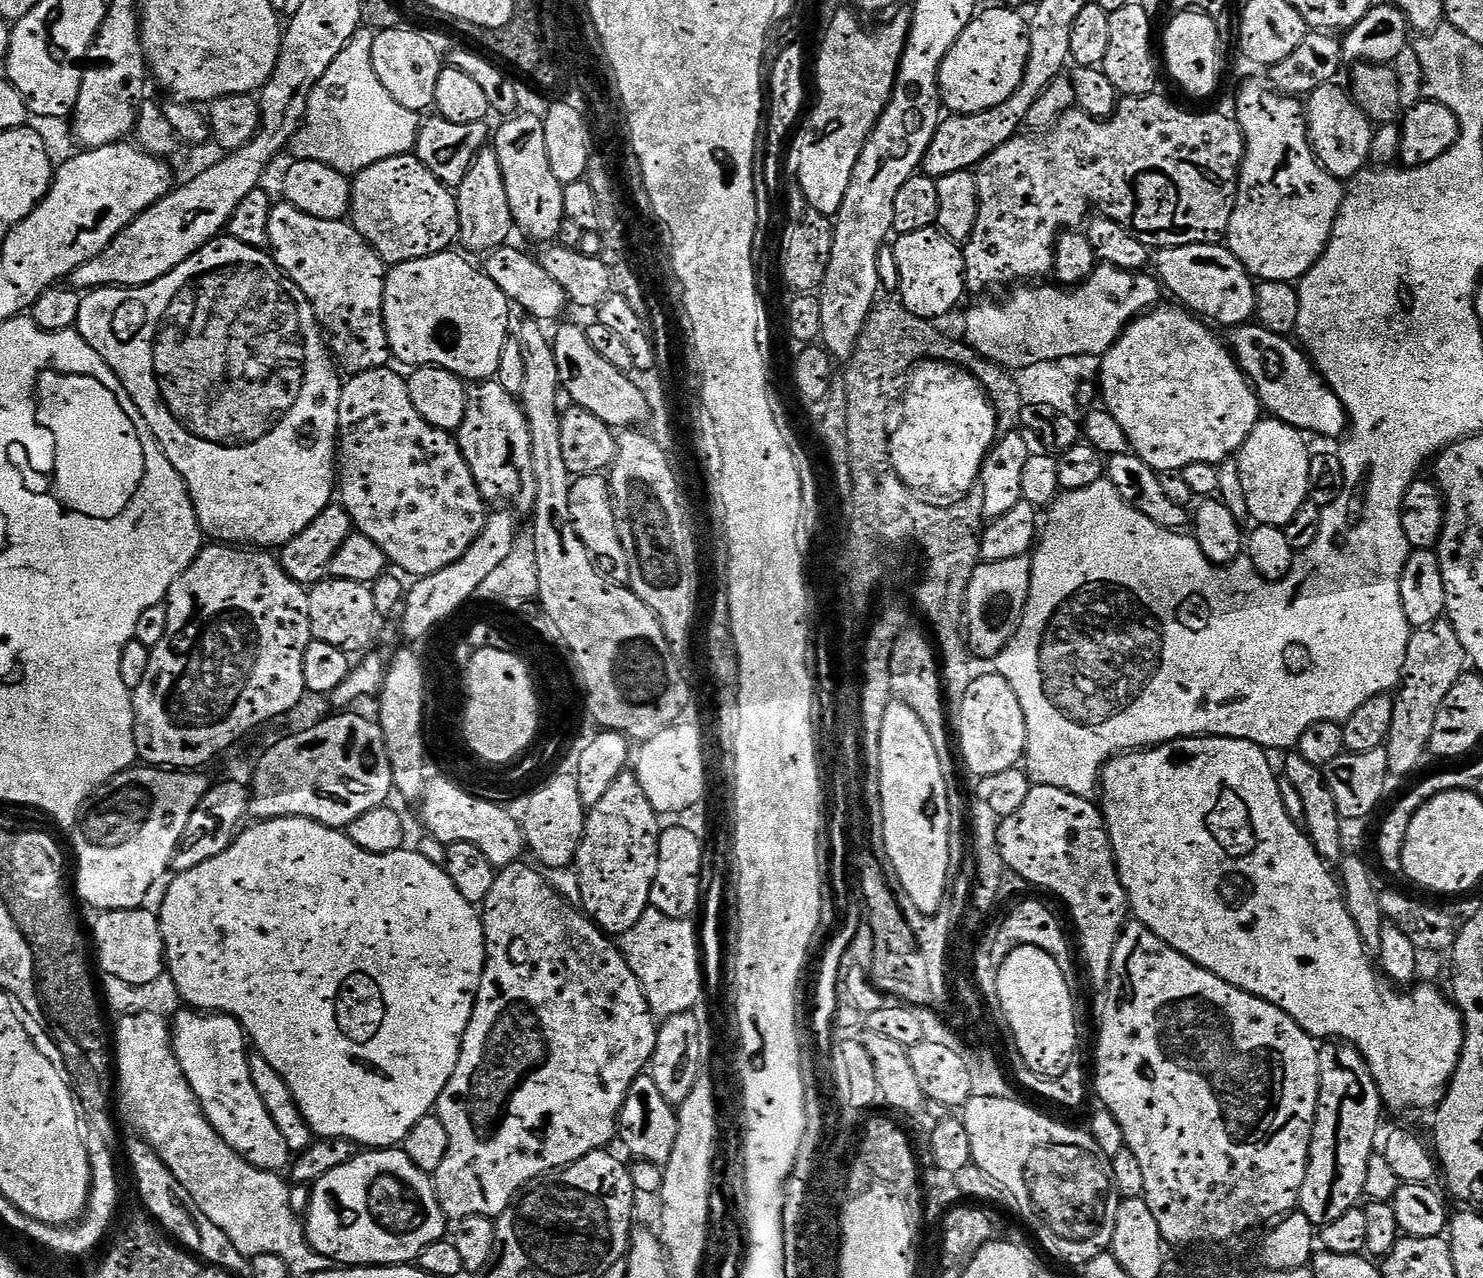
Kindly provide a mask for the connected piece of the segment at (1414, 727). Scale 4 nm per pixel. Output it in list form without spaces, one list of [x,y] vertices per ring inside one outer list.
[[[1447,619],[1436,620],[1430,626],[1415,629],[1406,646],[1406,662],[1400,682],[1394,692],[1394,712],[1388,735],[1388,771],[1393,777],[1408,776],[1429,755],[1430,733],[1434,718],[1442,706],[1442,698],[1450,694],[1450,686],[1466,671],[1466,657],[1454,626]]]

